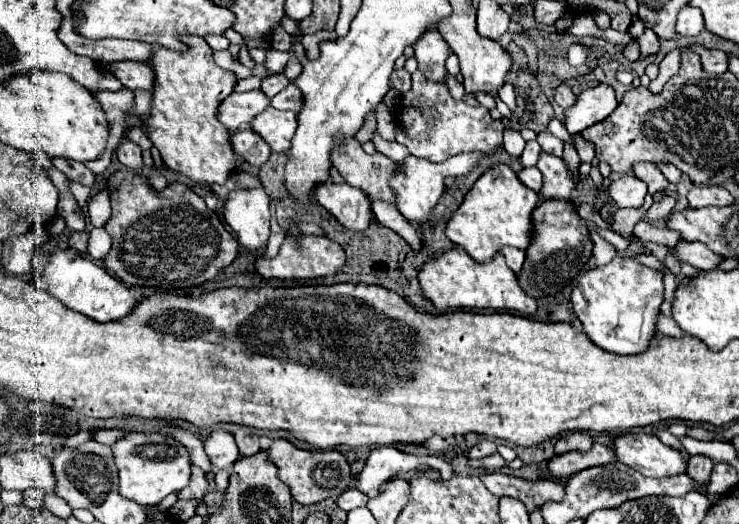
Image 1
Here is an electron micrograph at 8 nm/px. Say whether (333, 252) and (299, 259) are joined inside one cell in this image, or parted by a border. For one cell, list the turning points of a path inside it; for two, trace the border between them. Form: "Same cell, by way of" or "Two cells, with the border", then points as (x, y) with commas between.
Same cell, by way of (316, 253)

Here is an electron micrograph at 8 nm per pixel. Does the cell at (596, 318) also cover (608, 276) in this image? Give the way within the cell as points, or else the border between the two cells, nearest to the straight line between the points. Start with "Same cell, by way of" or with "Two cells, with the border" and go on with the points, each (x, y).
Same cell, by way of (611, 297)

